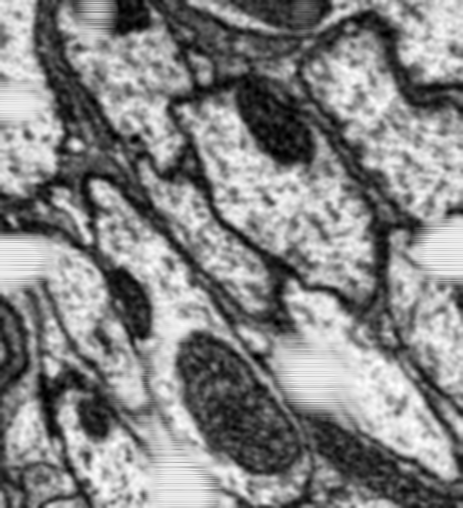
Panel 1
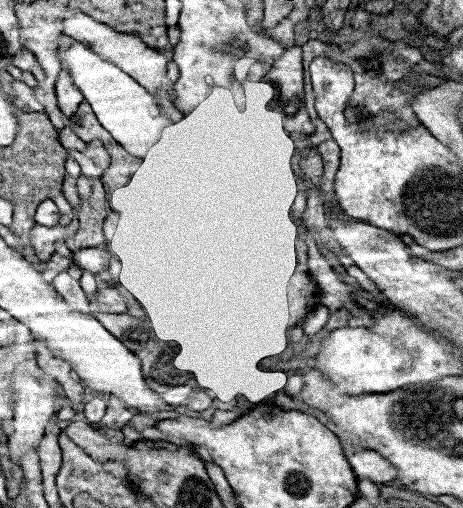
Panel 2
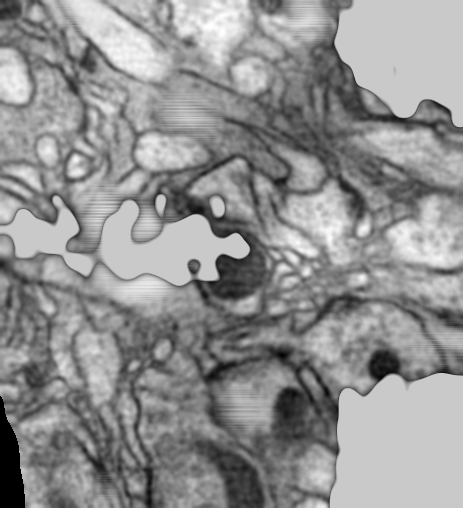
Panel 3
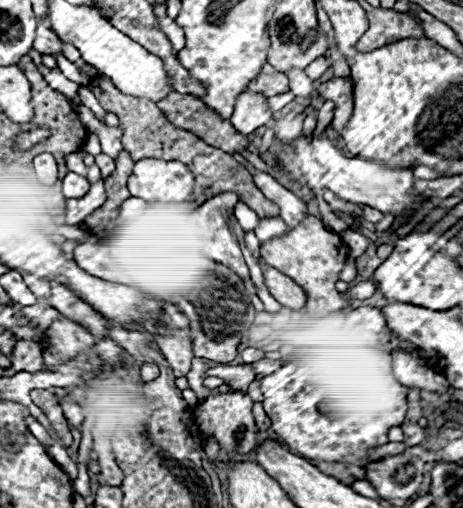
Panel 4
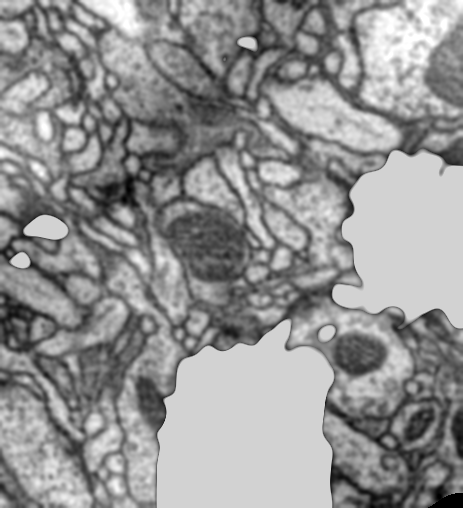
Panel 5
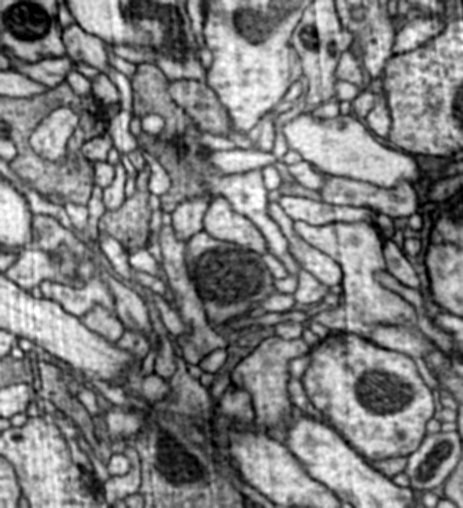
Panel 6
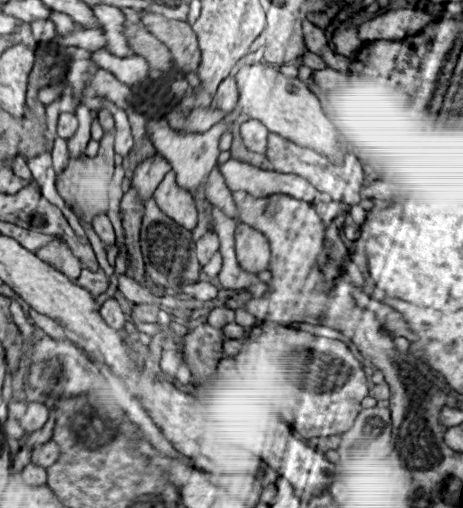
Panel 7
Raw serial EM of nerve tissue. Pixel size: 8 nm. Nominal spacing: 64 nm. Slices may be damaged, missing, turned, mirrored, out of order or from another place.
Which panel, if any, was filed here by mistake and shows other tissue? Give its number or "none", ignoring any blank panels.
1

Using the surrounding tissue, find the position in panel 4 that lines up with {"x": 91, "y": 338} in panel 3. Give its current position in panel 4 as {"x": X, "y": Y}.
{"x": 65, "y": 338}

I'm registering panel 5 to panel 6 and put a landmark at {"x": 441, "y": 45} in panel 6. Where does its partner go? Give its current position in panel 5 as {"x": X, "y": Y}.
{"x": 422, "y": 2}

